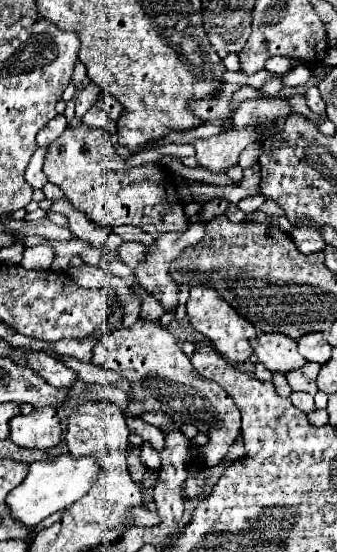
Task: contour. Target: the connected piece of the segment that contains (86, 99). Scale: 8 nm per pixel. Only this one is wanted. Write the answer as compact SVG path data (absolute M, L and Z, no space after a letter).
M90 82L77 97L75 103L75 115L81 118L97 101L99 95L101 94L100 88Z

